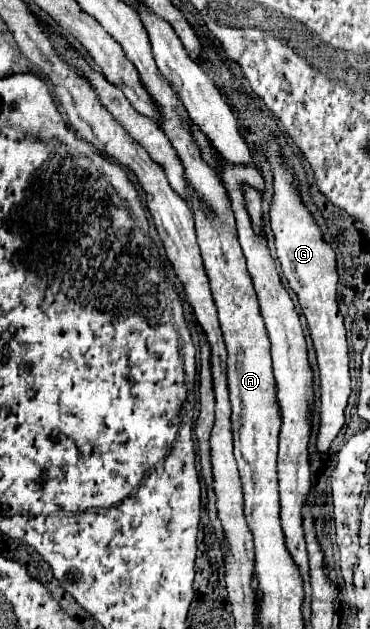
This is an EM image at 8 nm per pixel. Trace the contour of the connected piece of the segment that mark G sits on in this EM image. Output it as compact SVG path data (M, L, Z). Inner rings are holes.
M272 139L268 145L268 159L274 167L274 201L270 209L270 227L276 241L276 255L282 265L282 273L288 279L288 285L294 289L302 313L308 323L308 331L316 349L318 369L320 369L320 387L322 387L322 407L320 407L320 429L316 437L318 453L326 453L330 443L336 439L338 431L344 425L344 409L350 397L350 373L348 373L348 341L344 317L338 311L336 301L336 253L328 243L322 241L320 227L316 225L310 211L300 201L300 195L294 187L294 177L290 169L282 163L278 155L278 145Z

